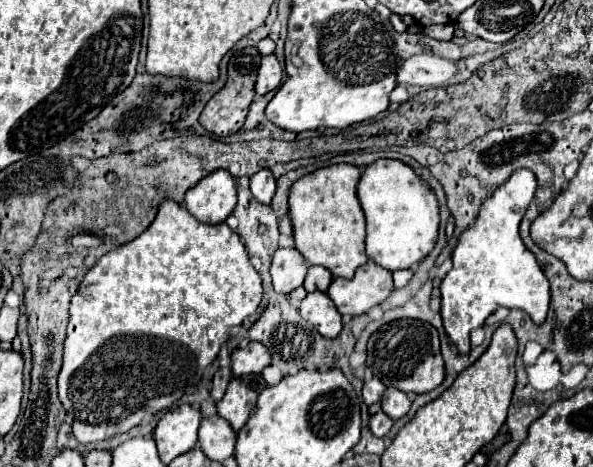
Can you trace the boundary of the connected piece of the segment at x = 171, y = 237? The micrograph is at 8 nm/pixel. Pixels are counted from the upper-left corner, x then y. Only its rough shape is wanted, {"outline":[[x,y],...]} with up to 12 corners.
{"outline":[[164,200],[70,302],[76,440],[178,402],[256,312],[238,234]]}

